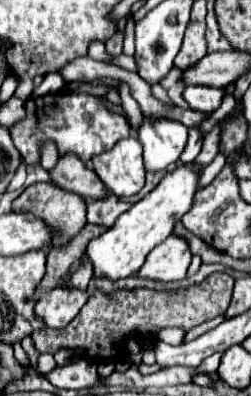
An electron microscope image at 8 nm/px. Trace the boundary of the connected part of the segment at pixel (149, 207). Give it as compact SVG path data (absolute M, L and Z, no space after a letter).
M194 164L178 166L174 172L166 174L150 194L146 194L130 210L120 214L116 224L108 232L90 240L84 252L84 258L72 264L70 274L74 274L84 264L84 260L90 260L94 278L108 278L110 282L116 282L120 278L136 274L138 268L144 264L148 252L156 248L160 242L164 242L172 234L174 222L180 220L190 210L192 196L198 188L198 176L200 176L200 170Z

